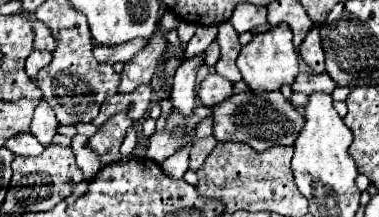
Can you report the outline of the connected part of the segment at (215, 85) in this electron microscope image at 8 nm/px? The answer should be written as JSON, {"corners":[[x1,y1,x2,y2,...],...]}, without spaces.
{"corners":[[210,72,210,76,202,82,202,88,200,88,200,102,204,106,216,106,216,104,222,104,224,100,228,100,228,96,232,96,234,84,230,80,224,80,224,76,218,76,216,72]]}

